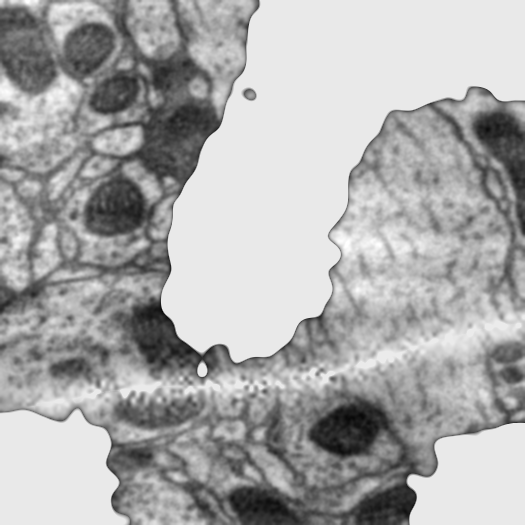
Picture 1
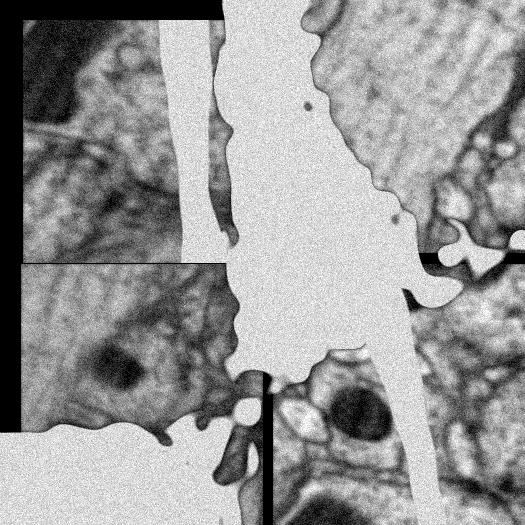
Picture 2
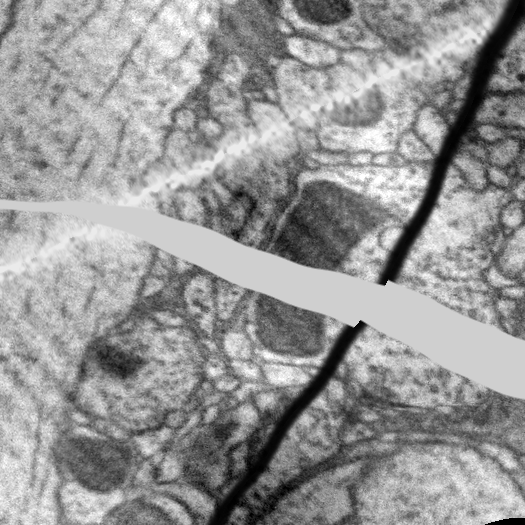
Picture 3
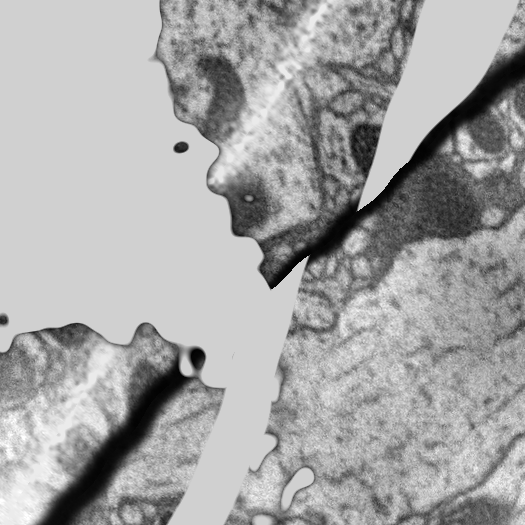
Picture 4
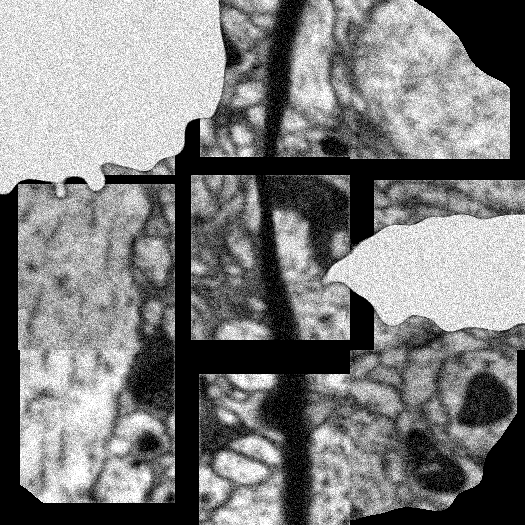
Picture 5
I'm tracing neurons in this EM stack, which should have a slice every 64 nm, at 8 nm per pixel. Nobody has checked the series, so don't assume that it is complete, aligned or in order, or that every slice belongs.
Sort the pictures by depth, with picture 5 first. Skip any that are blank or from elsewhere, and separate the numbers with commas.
5, 4, 1, 2, 3

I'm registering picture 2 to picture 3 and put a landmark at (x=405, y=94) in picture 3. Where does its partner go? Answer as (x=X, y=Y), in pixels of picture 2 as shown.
(x=442, y=407)

